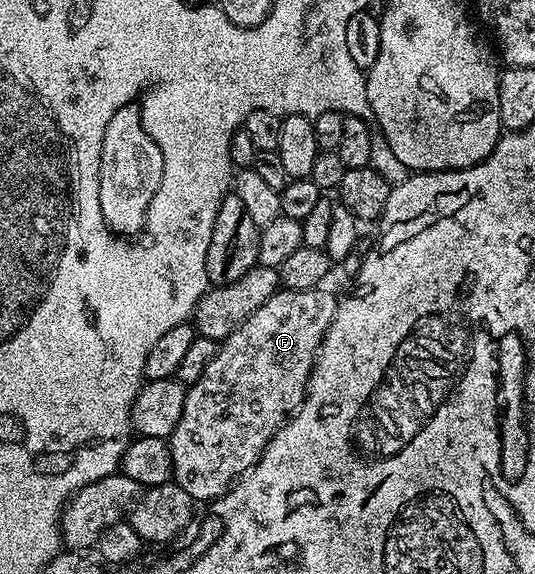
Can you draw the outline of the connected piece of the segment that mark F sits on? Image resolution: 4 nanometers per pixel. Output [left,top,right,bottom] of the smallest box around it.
[166,287,337,503]

